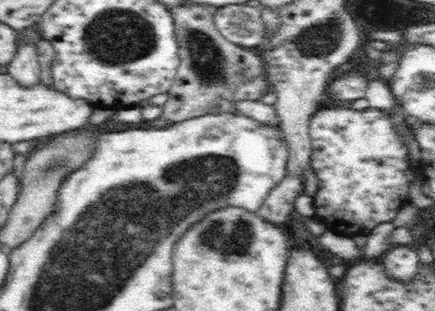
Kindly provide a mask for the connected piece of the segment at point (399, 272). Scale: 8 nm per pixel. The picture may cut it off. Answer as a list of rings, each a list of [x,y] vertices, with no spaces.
[[[397,245],[380,259],[385,275],[397,283],[409,283],[419,272],[417,246]]]

